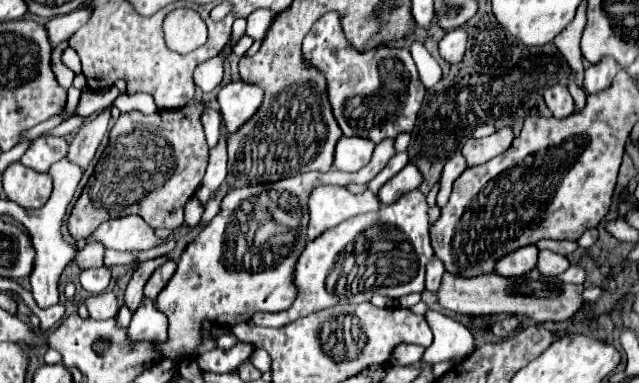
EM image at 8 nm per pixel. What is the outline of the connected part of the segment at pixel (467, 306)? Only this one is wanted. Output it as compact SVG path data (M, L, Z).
M538 269L524 273L520 277L502 277L498 273L482 273L476 277L460 277L444 273L442 285L438 289L438 301L442 307L458 313L472 315L526 315L540 323L544 321L566 321L572 317L578 307L582 307L580 293L582 285L570 285L558 277L544 277Z

